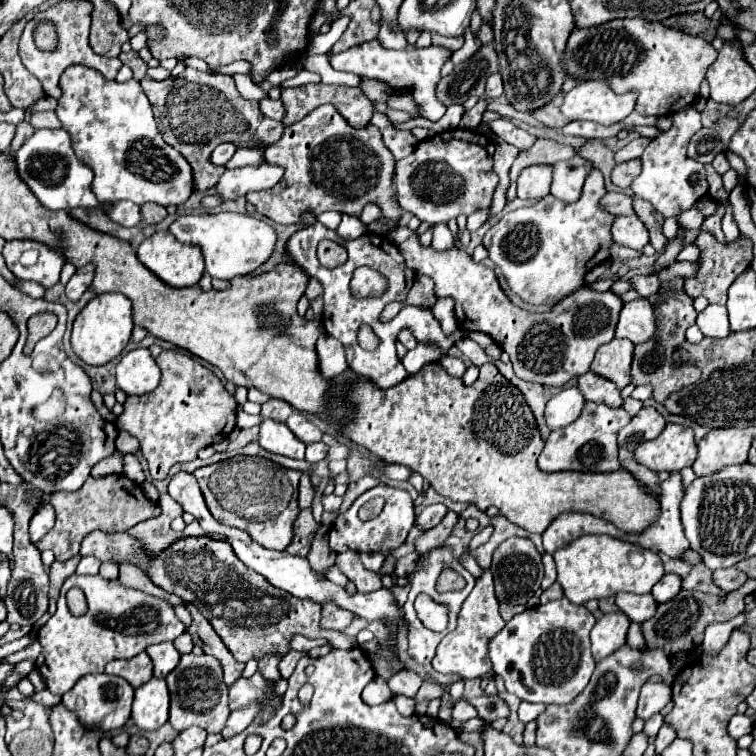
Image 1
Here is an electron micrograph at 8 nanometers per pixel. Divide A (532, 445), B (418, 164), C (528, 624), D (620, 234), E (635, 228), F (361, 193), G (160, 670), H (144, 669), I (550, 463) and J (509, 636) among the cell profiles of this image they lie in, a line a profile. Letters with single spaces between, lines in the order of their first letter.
A
B
C J
D E
F
G
H
I

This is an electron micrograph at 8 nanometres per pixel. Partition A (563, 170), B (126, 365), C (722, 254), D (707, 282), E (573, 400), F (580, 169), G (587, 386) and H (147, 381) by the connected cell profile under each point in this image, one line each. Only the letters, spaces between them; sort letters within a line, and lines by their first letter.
A F
B H
C D
E
G

